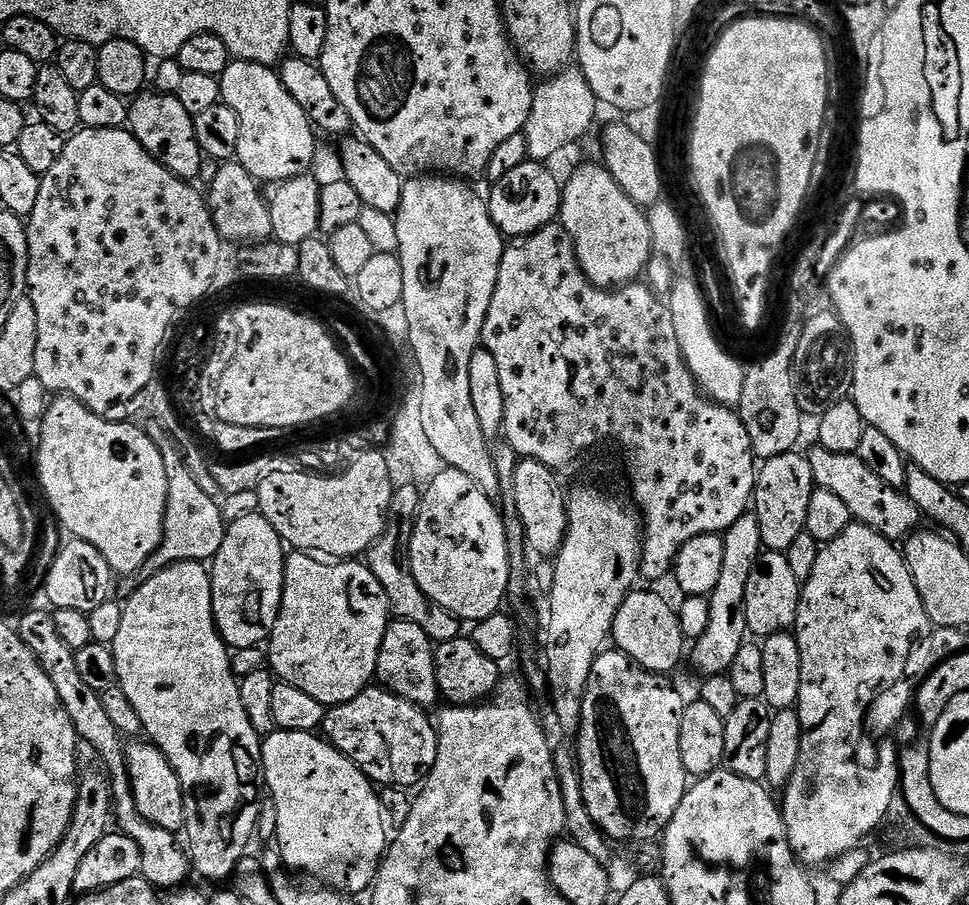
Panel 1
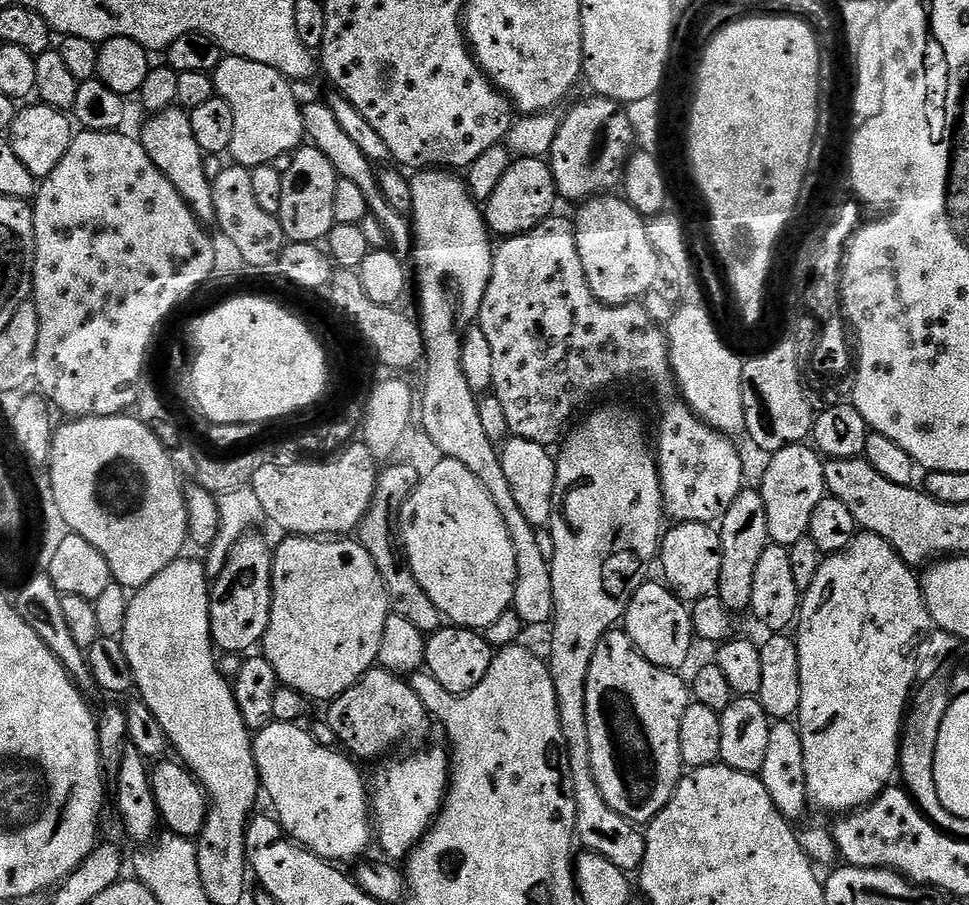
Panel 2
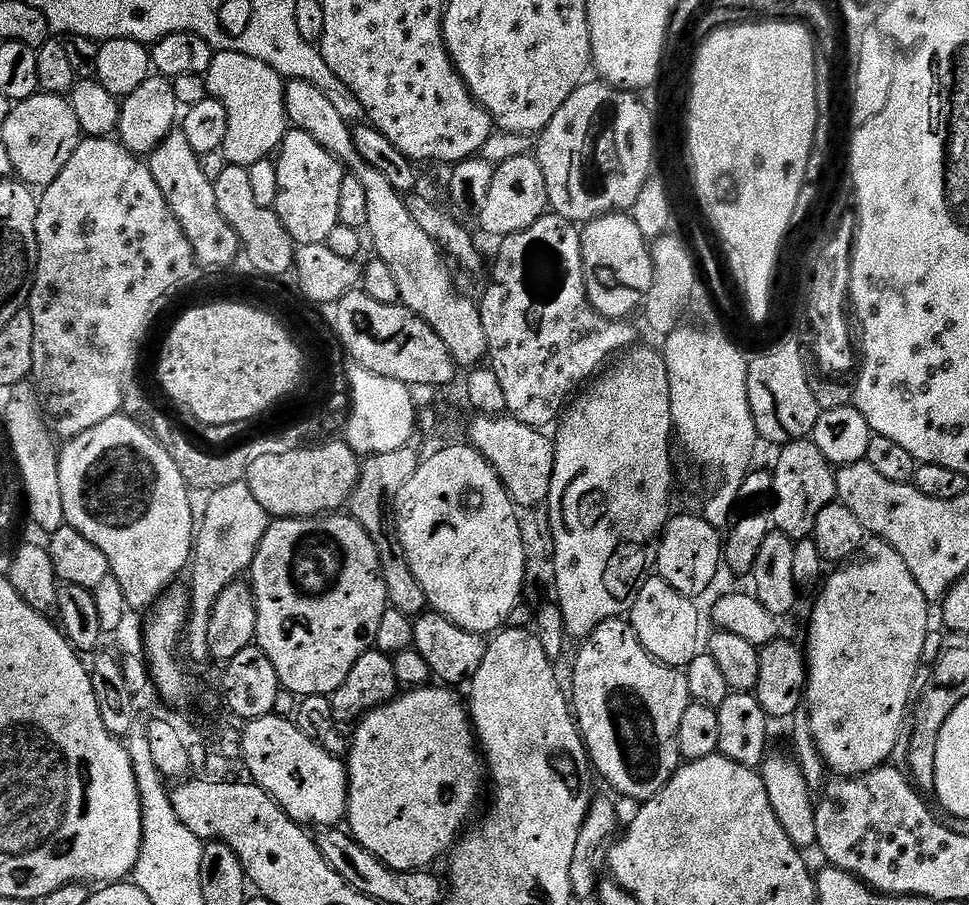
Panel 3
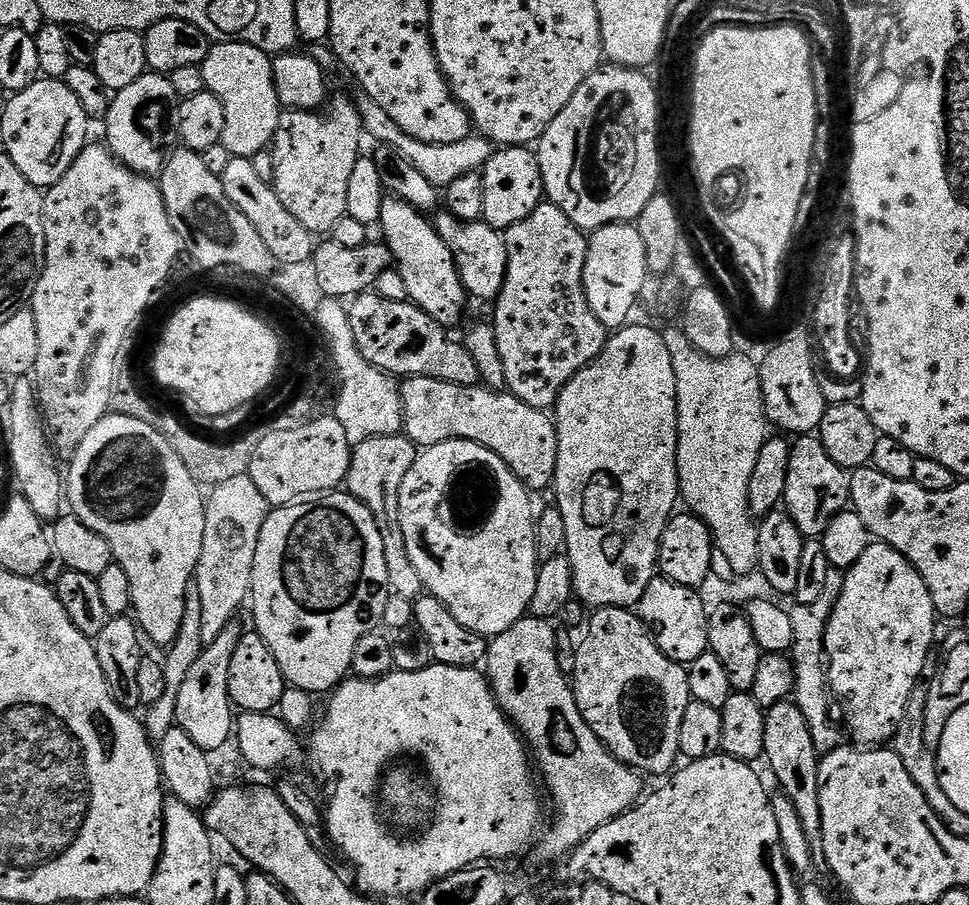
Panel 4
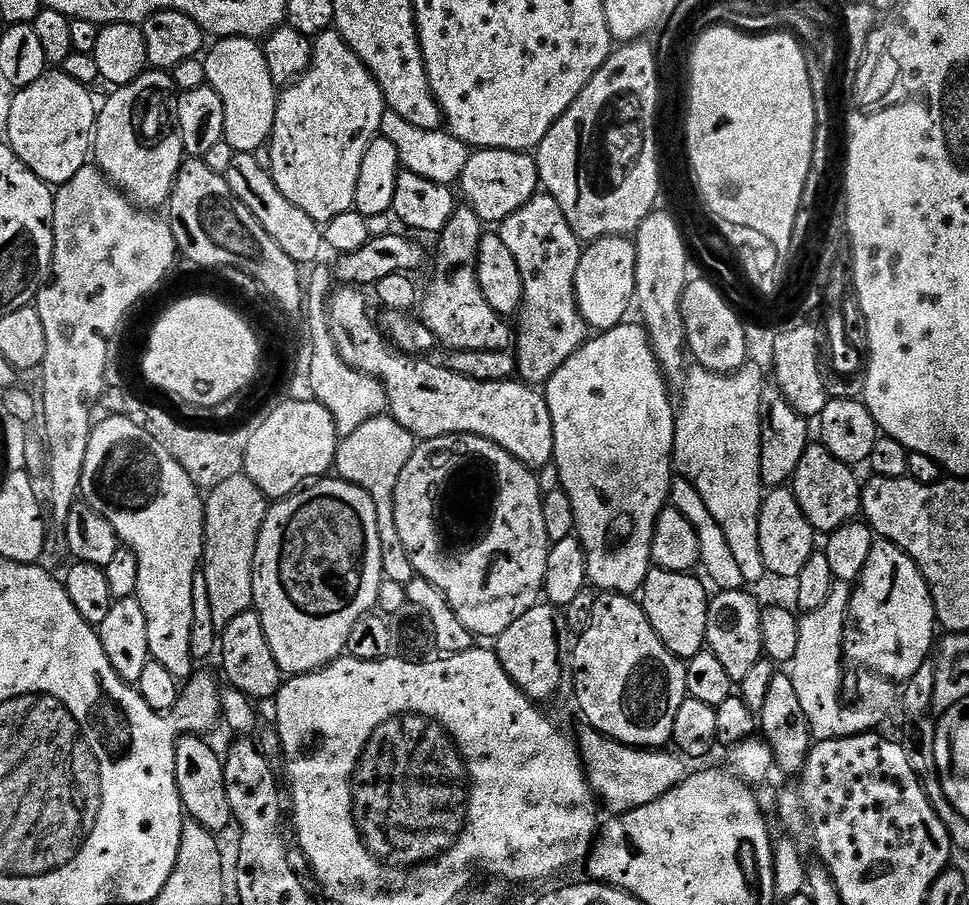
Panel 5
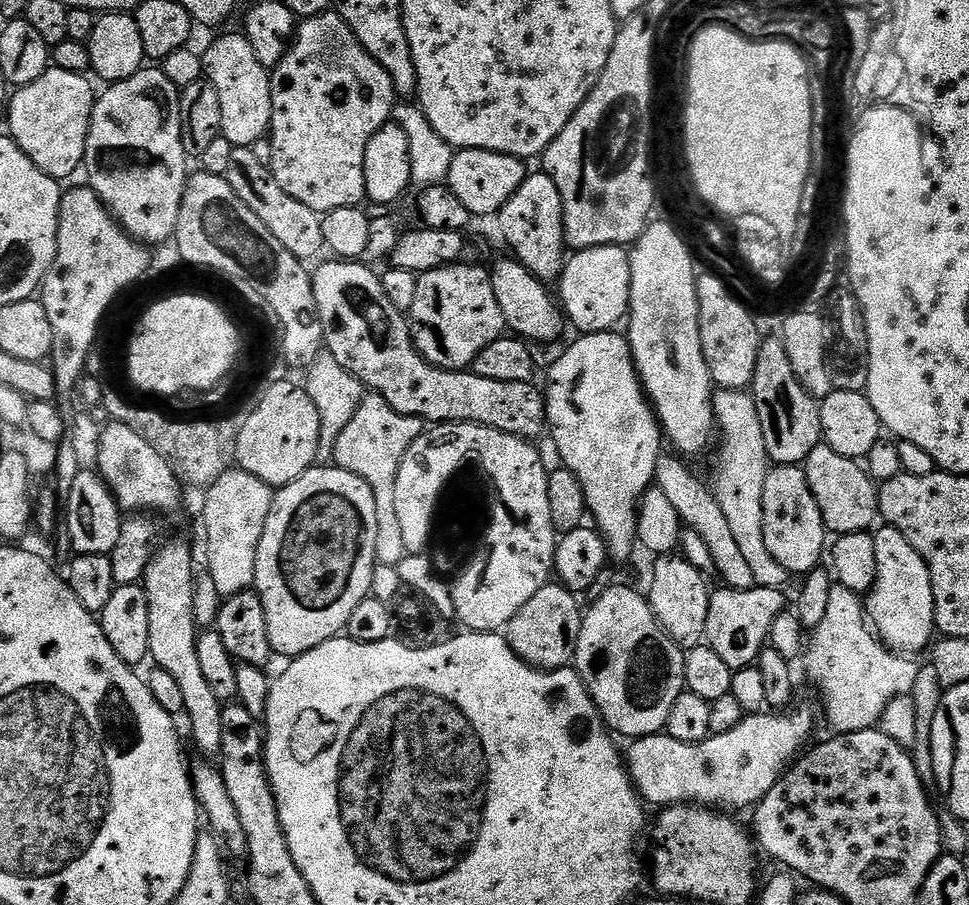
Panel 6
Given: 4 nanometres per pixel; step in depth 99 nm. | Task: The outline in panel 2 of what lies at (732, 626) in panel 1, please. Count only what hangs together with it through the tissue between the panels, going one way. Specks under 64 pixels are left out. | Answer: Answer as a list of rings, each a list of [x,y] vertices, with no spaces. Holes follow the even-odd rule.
[[[748,486],[740,492],[719,521],[718,531],[722,538],[722,574],[718,578],[716,592],[733,613],[747,613],[754,598],[754,569],[770,543],[766,506],[759,489]]]

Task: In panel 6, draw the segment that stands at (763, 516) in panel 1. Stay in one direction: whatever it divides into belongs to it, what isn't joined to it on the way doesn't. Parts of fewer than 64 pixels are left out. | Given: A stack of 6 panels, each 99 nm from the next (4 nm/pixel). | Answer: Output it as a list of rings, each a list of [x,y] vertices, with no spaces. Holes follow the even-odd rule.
[[[821,442],[805,458],[802,467],[829,533],[845,536],[867,532],[873,527],[871,524],[878,520],[880,510],[878,484],[857,461],[838,454],[830,445]]]

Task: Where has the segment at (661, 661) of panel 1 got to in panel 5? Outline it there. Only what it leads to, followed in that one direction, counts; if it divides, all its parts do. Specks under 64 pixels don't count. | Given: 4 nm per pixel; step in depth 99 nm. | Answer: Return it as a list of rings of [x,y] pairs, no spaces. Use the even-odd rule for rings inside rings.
[[[653,566],[648,570],[642,589],[642,607],[646,618],[650,618],[650,626],[654,626],[666,650],[685,662],[693,660],[706,648],[706,614],[710,592],[704,589],[705,581],[701,580],[696,574],[671,572]]]

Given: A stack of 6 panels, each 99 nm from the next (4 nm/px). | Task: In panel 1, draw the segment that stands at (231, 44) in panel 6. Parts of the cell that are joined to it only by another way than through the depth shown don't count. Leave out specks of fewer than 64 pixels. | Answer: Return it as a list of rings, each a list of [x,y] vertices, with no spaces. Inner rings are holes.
[[[233,59],[226,66],[226,70],[218,78],[220,81],[220,99],[234,114],[238,114],[238,126],[241,131],[238,133],[238,150],[236,151],[236,160],[255,180],[263,182],[265,185],[275,186],[284,183],[284,181],[295,176],[305,175],[312,164],[312,159],[316,156],[316,136],[317,129],[312,127],[308,121],[308,116],[290,98],[286,86],[282,86],[280,73],[275,67],[259,64],[258,62],[246,62],[245,60]]]

